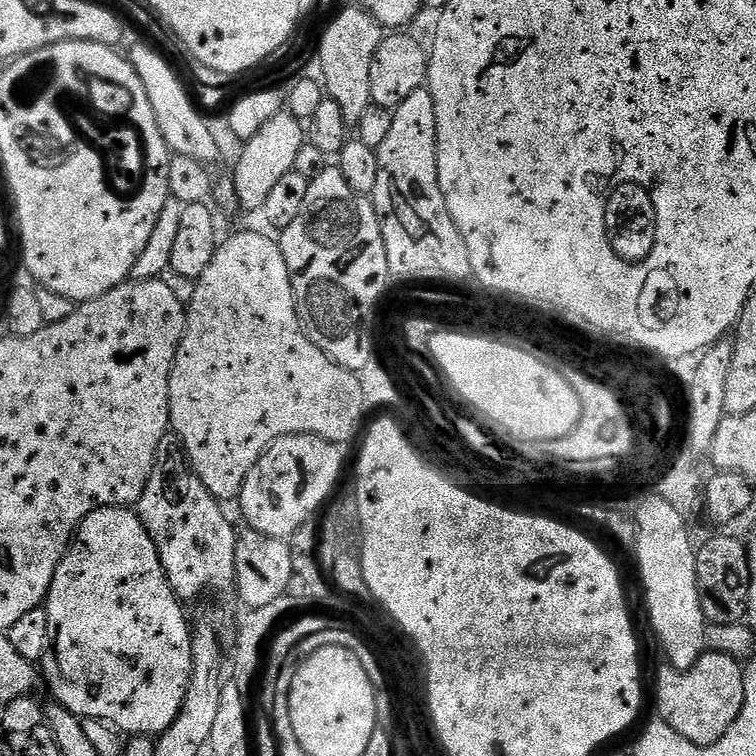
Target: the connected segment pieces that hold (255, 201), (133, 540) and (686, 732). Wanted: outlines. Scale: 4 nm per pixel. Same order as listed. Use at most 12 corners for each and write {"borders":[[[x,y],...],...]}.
{"borders":[[[274,114],[234,175],[239,203],[263,209],[275,184],[294,171],[306,128]],[[131,507],[95,508],[50,590],[55,703],[159,737],[185,605]],[[705,651],[664,666],[656,708],[682,738],[710,746],[744,705],[744,664]]]}

